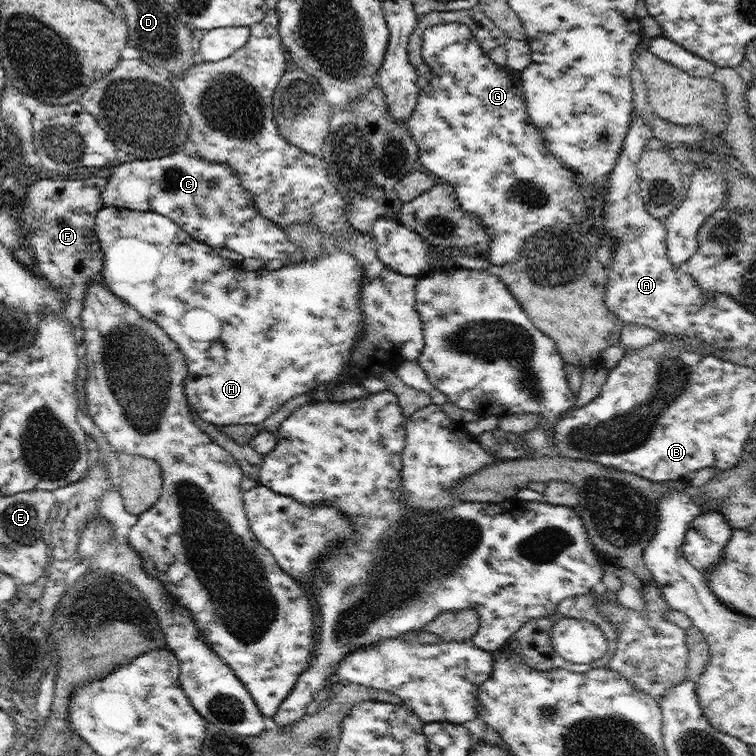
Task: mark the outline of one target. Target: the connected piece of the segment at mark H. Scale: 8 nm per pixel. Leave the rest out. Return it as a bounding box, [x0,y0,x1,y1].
[94,207,365,426]

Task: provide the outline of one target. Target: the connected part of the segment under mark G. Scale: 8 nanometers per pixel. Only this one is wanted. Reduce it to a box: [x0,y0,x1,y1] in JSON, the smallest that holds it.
[407,22,588,270]

